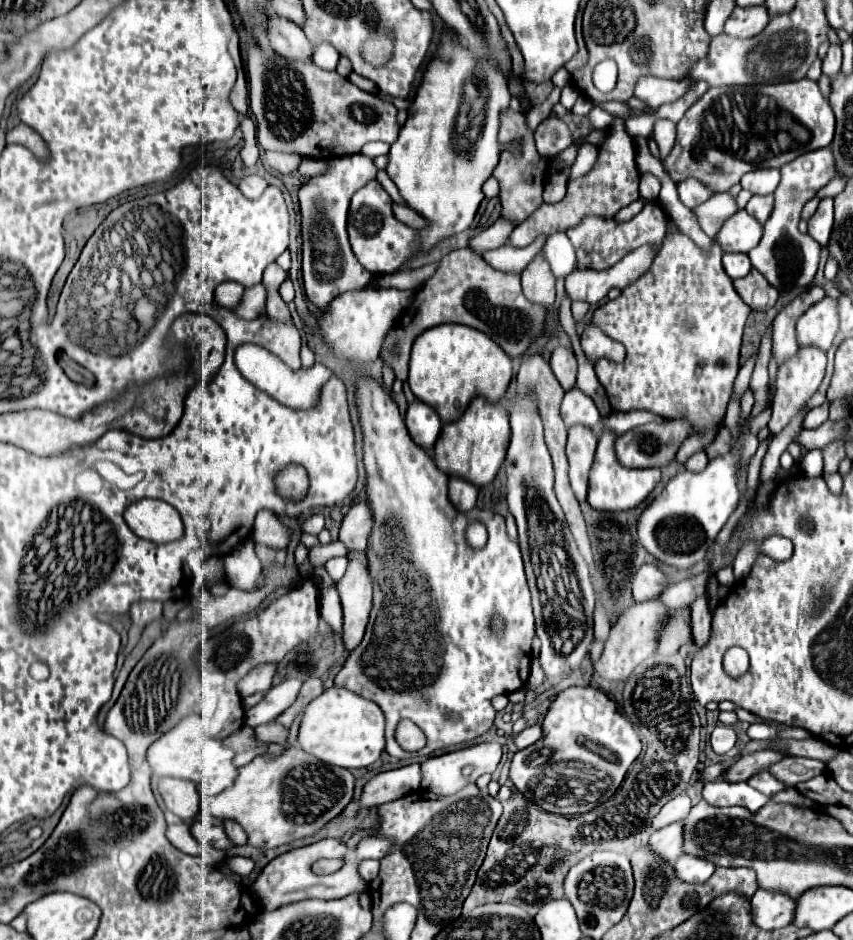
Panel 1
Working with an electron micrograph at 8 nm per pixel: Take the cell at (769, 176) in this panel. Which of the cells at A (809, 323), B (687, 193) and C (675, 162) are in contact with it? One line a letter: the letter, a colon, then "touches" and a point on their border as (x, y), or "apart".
A: apart
B: apart
C: touches (758, 169)

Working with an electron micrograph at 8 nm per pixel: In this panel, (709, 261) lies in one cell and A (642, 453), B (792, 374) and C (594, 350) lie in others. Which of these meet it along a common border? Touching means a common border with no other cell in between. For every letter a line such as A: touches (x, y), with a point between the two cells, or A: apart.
A: touches (683, 420)
B: apart
C: touches (612, 339)

